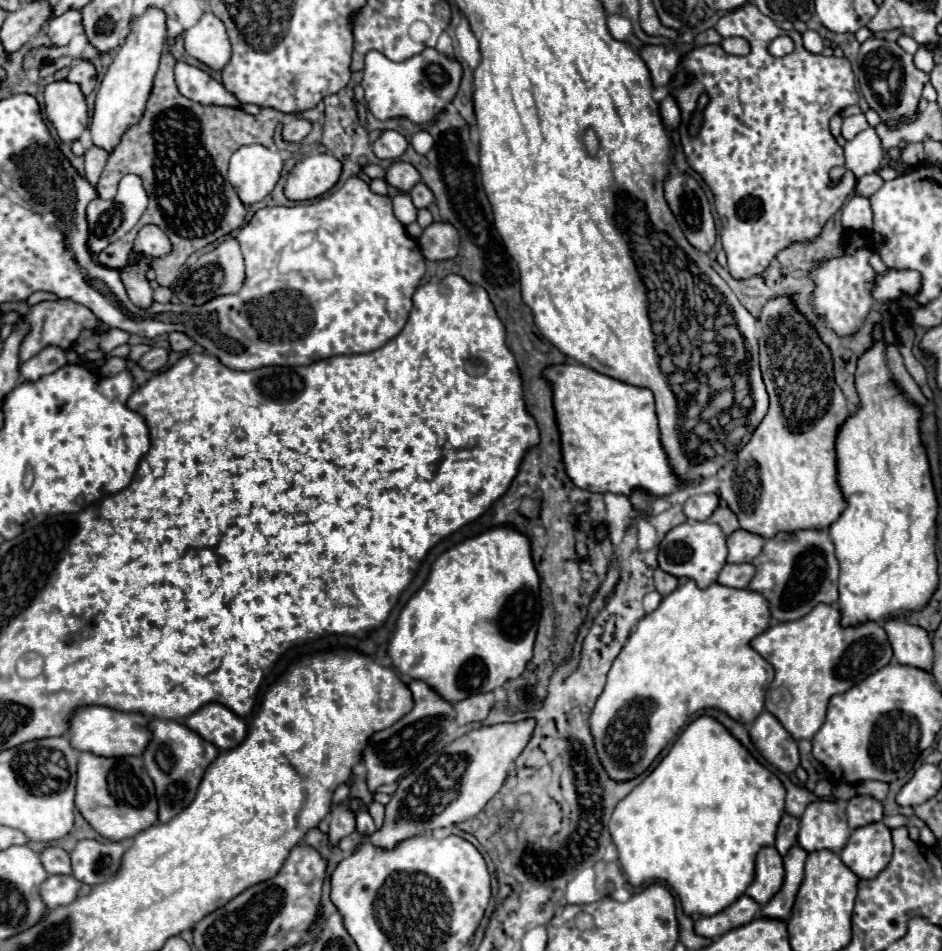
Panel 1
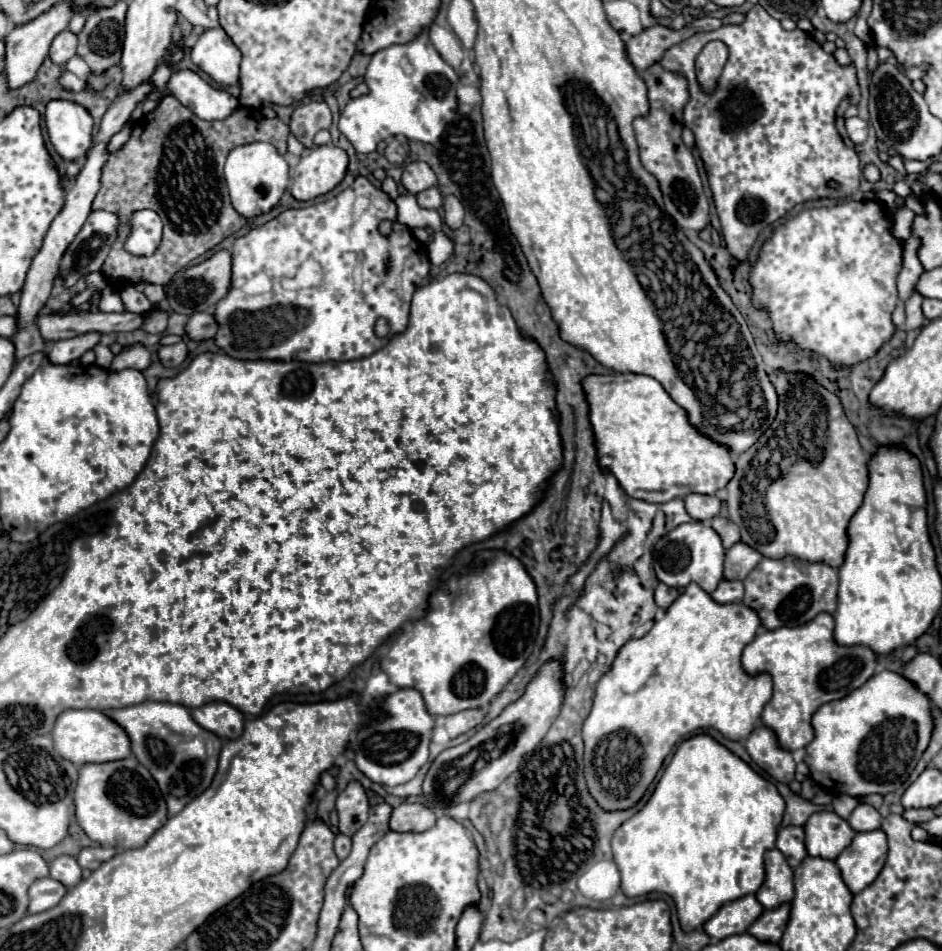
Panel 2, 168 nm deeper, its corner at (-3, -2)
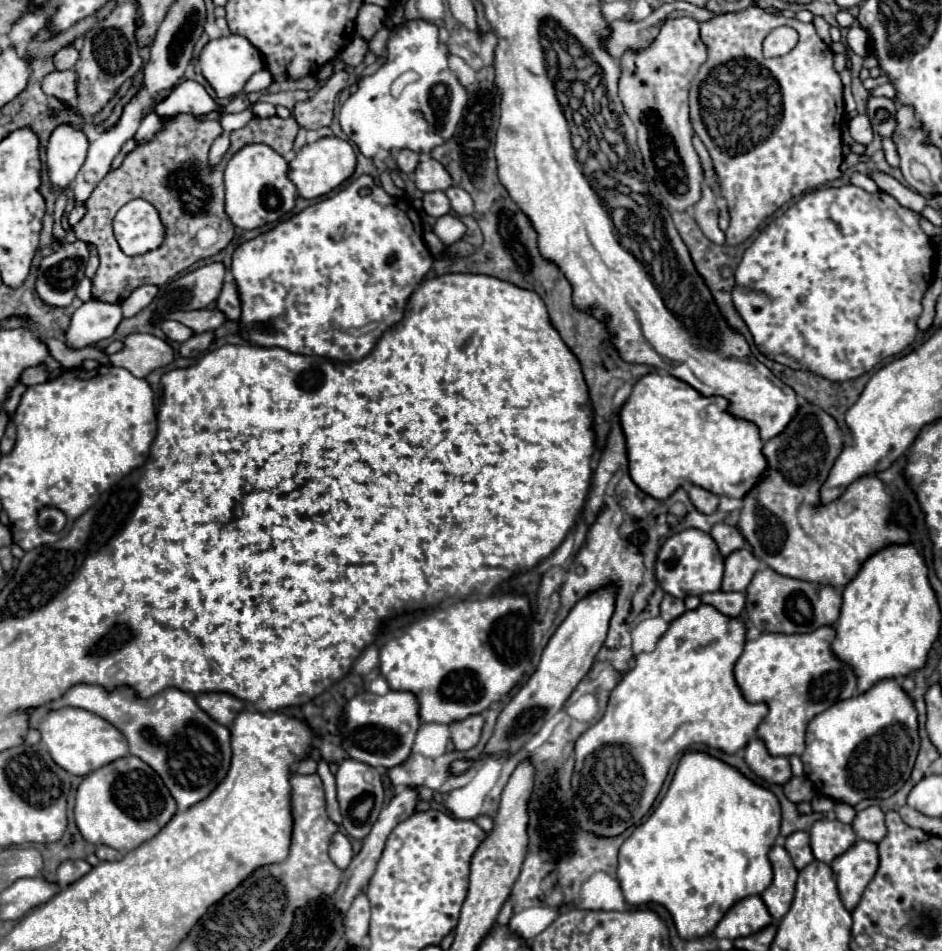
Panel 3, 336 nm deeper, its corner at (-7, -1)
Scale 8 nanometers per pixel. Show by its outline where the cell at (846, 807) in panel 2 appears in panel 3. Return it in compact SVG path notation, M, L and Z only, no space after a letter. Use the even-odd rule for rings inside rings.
M835 803L835 815L843 823L851 823L855 817L855 809L849 803Z

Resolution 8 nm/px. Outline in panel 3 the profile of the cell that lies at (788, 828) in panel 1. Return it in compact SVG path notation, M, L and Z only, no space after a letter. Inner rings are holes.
M795 831L789 837L785 837L785 849L791 855L793 865L797 869L803 869L807 863L811 863L815 859L811 845L809 845L809 833L807 831Z

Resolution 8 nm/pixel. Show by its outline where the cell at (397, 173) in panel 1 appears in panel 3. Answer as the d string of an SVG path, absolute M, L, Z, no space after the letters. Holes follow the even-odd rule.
M423 157L415 169L415 187L423 193L427 191L445 191L451 187L451 175L443 165L431 157Z

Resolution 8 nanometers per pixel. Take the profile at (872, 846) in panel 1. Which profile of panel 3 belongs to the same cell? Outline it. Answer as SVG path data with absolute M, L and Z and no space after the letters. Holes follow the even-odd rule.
M859 839L843 855L833 859L831 869L835 873L843 905L851 911L879 869L879 849L875 843Z

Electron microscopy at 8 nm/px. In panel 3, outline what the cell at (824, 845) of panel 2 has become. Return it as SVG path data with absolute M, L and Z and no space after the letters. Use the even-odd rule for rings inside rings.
M819 819L811 827L811 849L815 859L823 863L831 863L835 857L845 853L857 835L851 825L841 823L839 819Z

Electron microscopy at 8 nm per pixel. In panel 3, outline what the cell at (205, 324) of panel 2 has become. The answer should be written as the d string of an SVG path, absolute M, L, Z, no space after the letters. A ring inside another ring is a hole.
M227 281L223 285L223 291L217 299L217 311L223 311L223 315L227 315L227 321L239 321L241 315L241 303L239 303L239 293L233 281Z

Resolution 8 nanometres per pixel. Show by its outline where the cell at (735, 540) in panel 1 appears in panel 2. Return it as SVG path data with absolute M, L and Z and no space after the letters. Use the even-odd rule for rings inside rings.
M739 542L735 546L731 546L725 552L725 580L743 580L753 568L755 564L761 562L763 556L759 556L759 552L755 552L753 548L747 548L747 544Z

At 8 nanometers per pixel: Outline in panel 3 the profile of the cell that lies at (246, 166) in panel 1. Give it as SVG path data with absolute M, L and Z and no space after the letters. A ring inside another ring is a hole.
M253 143L243 149L239 149L227 163L225 167L225 211L229 219L235 223L239 229L257 229L265 223L279 221L285 213L289 213L295 205L295 185L287 177L289 173L289 163L271 147L263 143Z

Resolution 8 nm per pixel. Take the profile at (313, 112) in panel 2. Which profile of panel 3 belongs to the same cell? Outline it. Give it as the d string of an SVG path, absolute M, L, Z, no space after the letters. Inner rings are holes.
M339 57L333 59L333 65L335 73L331 75L331 79L327 79L325 85L311 99L299 101L293 109L293 117L303 129L321 129L331 125L333 121L335 97L347 85L347 73Z

